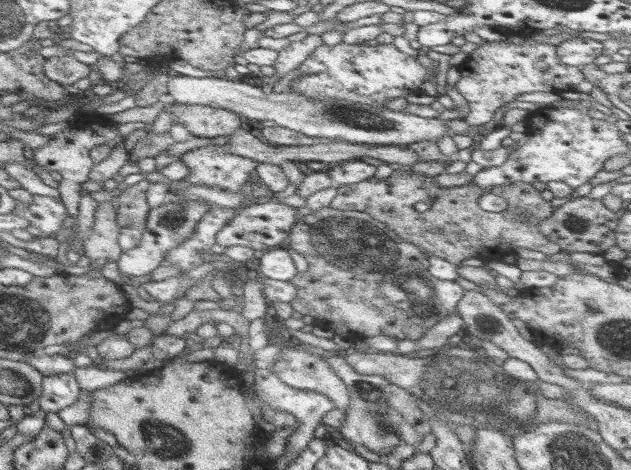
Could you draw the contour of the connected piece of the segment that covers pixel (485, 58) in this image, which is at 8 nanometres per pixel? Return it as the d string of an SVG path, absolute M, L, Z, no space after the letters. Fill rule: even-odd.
M509 35L508 39L499 42L482 42L468 57L458 66L460 77L454 84L468 107L463 120L468 126L488 123L497 108L513 102L517 95L533 92L562 95L566 91L575 91L575 85L582 79L582 73L576 67L559 61L554 45L531 41L527 37Z

